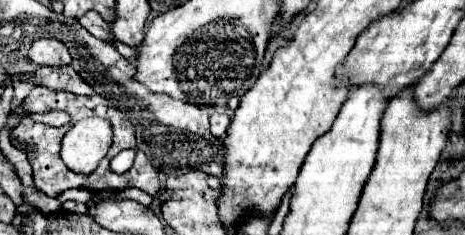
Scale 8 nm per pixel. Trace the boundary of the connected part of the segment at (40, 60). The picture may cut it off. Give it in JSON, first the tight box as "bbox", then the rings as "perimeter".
{"bbox":[28,39,72,67],"perimeter":[[[58,39],[34,41],[32,47],[28,49],[28,57],[30,57],[30,61],[34,61],[40,67],[44,67],[44,65],[68,65],[72,61],[68,47],[64,43],[60,43]]]}

